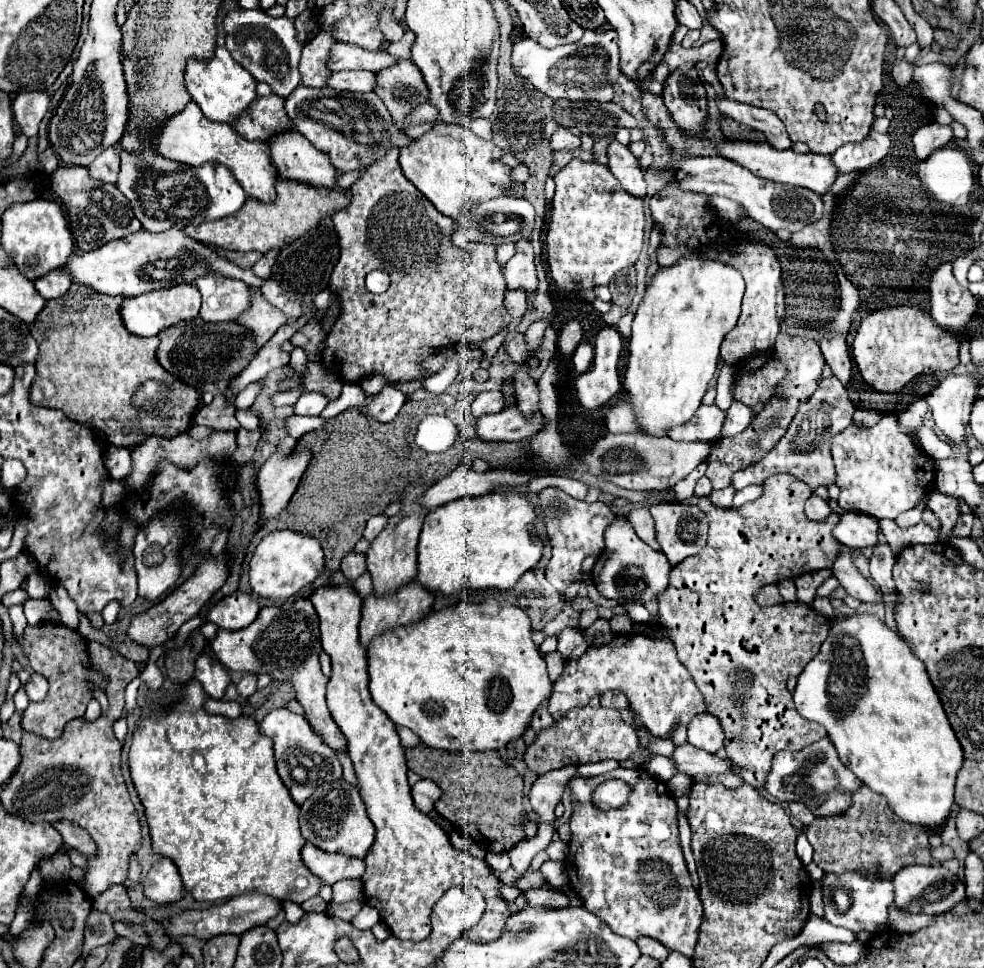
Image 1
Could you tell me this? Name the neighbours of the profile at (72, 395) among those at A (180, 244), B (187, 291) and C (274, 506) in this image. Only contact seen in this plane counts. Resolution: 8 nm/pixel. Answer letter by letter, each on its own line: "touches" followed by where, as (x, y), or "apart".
A: touches (97, 290)
B: touches (127, 328)
C: apart

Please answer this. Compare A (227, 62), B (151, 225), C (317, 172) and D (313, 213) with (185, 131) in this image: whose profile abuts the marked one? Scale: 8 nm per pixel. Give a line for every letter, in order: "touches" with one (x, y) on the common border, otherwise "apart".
A: touches (208, 117)
B: touches (205, 164)
C: touches (273, 161)
D: touches (265, 202)

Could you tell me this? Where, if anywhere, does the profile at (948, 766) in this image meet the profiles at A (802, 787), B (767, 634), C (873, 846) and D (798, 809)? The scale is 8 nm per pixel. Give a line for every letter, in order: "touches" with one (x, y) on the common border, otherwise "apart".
A: touches (842, 761)
B: touches (805, 717)
C: touches (892, 811)
D: apart

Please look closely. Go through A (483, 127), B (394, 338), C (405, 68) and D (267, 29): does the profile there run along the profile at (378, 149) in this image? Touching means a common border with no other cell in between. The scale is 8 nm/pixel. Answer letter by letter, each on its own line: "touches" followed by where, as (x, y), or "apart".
A: apart
B: touches (382, 157)
C: touches (387, 108)
D: touches (293, 91)

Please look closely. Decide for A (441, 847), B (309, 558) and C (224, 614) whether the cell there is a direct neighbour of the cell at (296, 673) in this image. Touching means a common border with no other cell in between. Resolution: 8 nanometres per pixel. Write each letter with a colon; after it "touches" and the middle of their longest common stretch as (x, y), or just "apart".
A: touches (332, 717)
B: touches (280, 602)
C: touches (244, 627)

